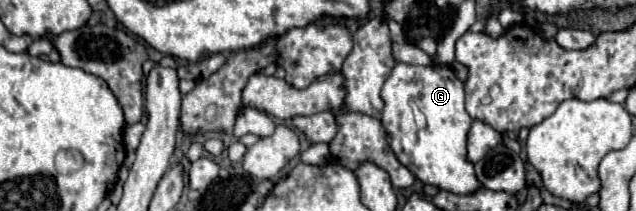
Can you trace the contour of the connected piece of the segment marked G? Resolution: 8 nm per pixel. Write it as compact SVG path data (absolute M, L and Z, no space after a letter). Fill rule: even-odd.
M397 63L383 85L381 99L385 103L381 111L381 123L389 137L389 147L397 161L413 175L437 189L451 193L473 193L479 189L479 181L473 171L473 163L467 161L467 133L473 119L465 111L465 85L457 79L449 65L407 65ZM417 107L425 115L425 127L417 127Z

